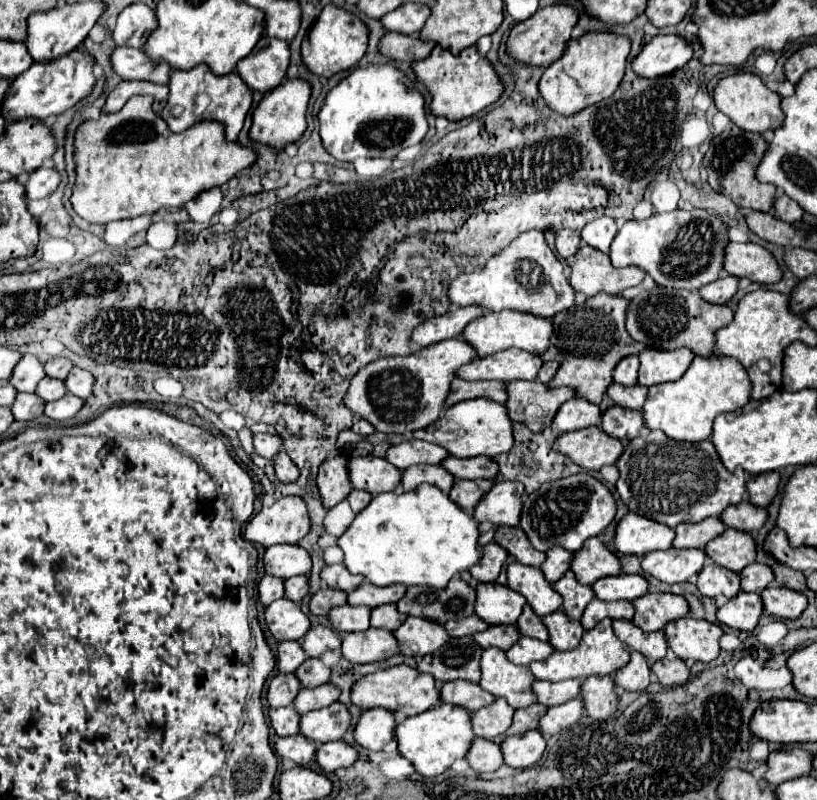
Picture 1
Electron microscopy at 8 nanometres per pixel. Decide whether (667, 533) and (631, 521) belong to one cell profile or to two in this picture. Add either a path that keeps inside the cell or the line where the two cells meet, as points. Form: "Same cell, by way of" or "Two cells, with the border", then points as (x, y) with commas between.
Same cell, by way of (648, 539)

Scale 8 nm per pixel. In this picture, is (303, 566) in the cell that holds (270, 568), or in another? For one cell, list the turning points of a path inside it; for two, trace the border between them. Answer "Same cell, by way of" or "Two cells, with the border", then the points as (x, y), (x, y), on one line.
Same cell, by way of (285, 568)

